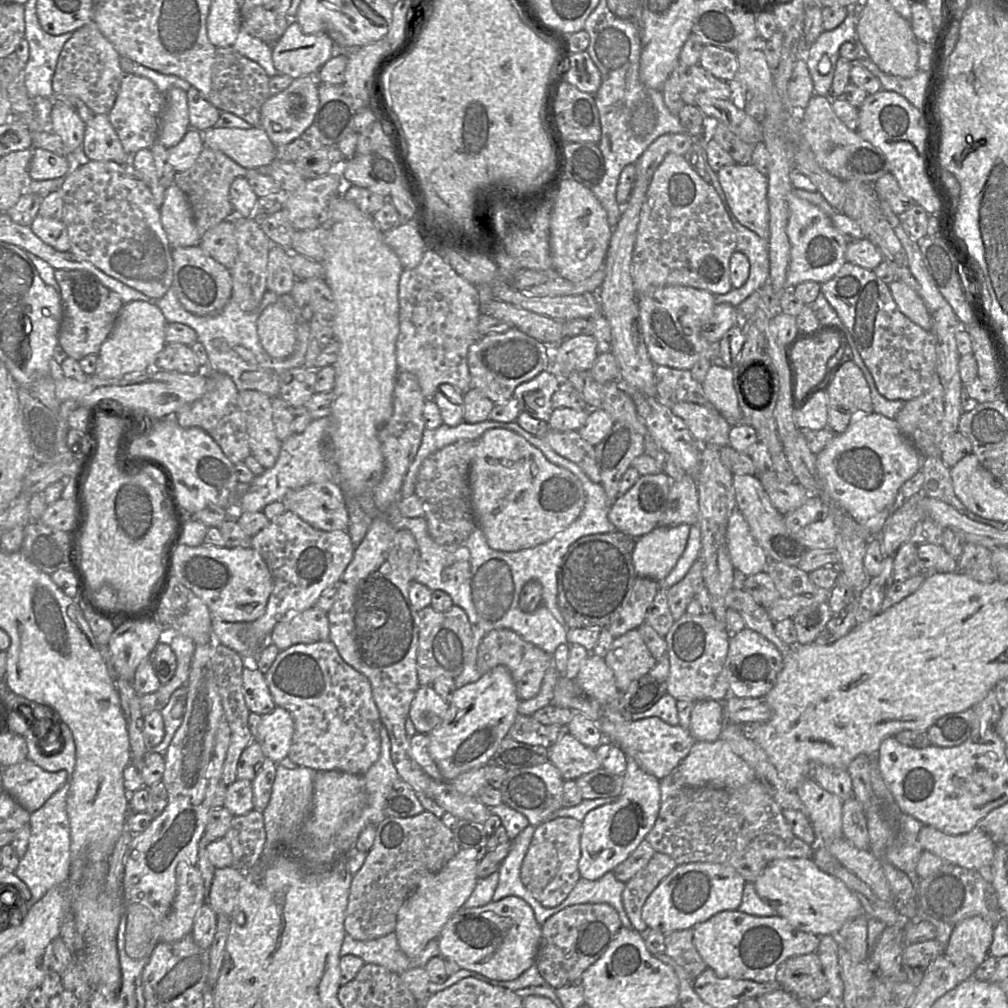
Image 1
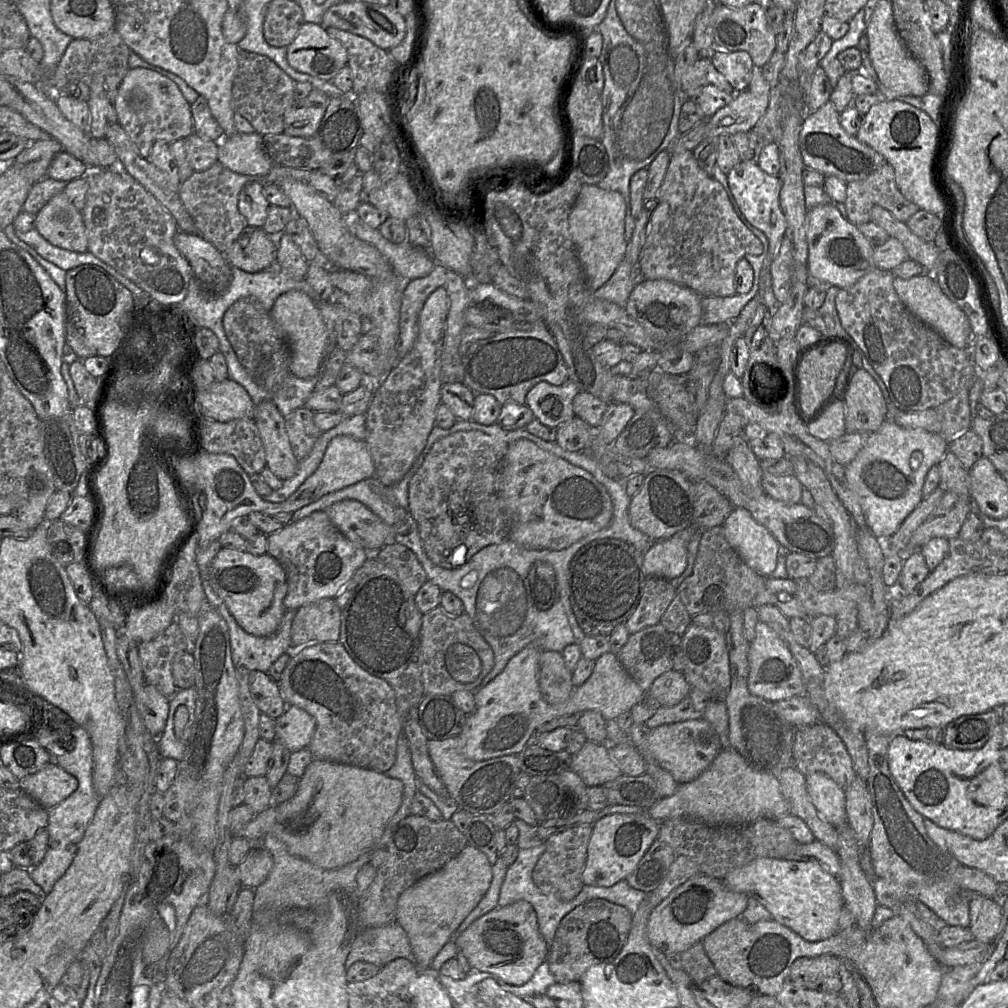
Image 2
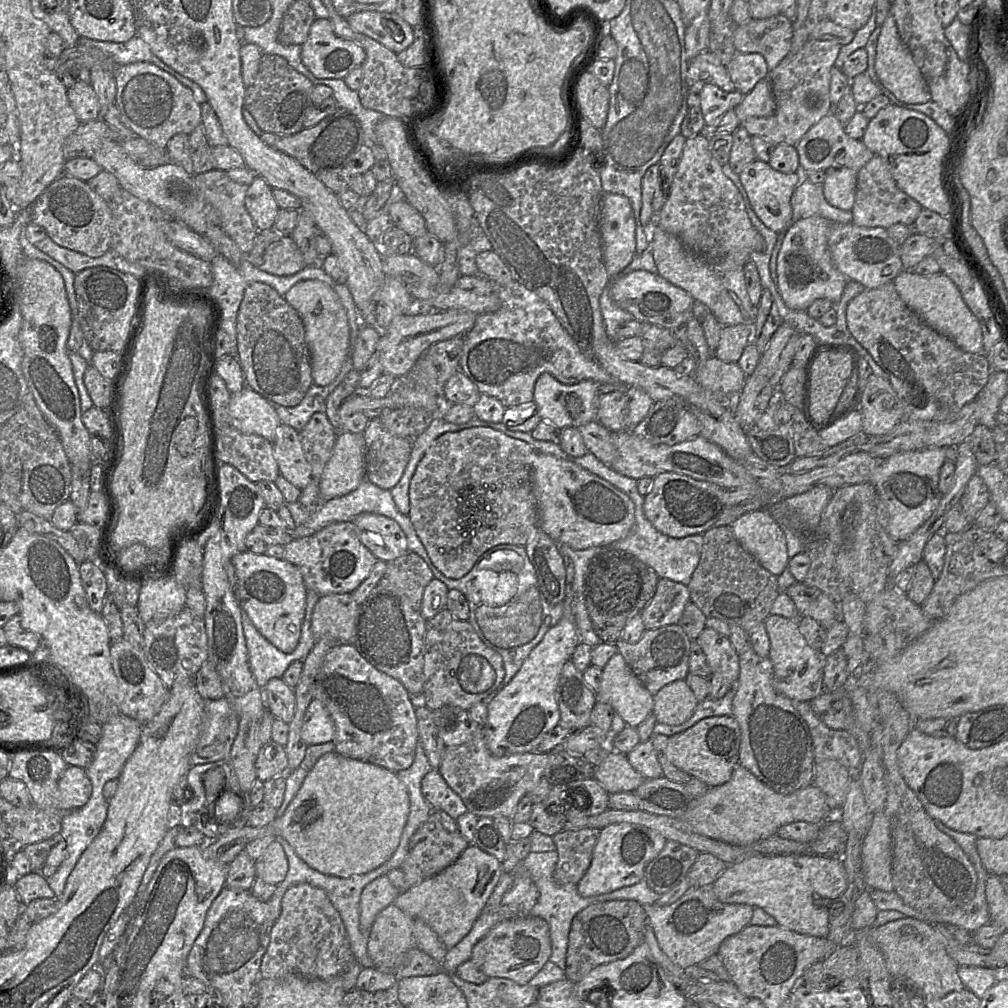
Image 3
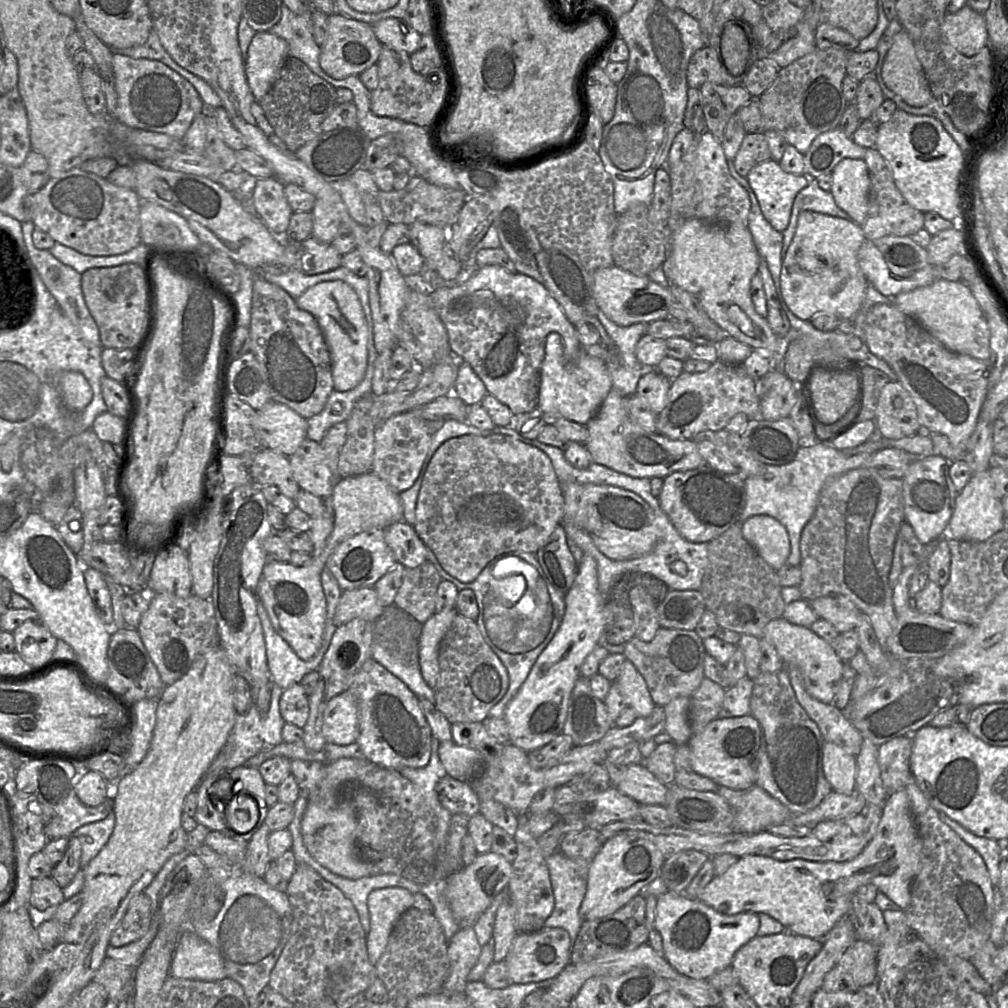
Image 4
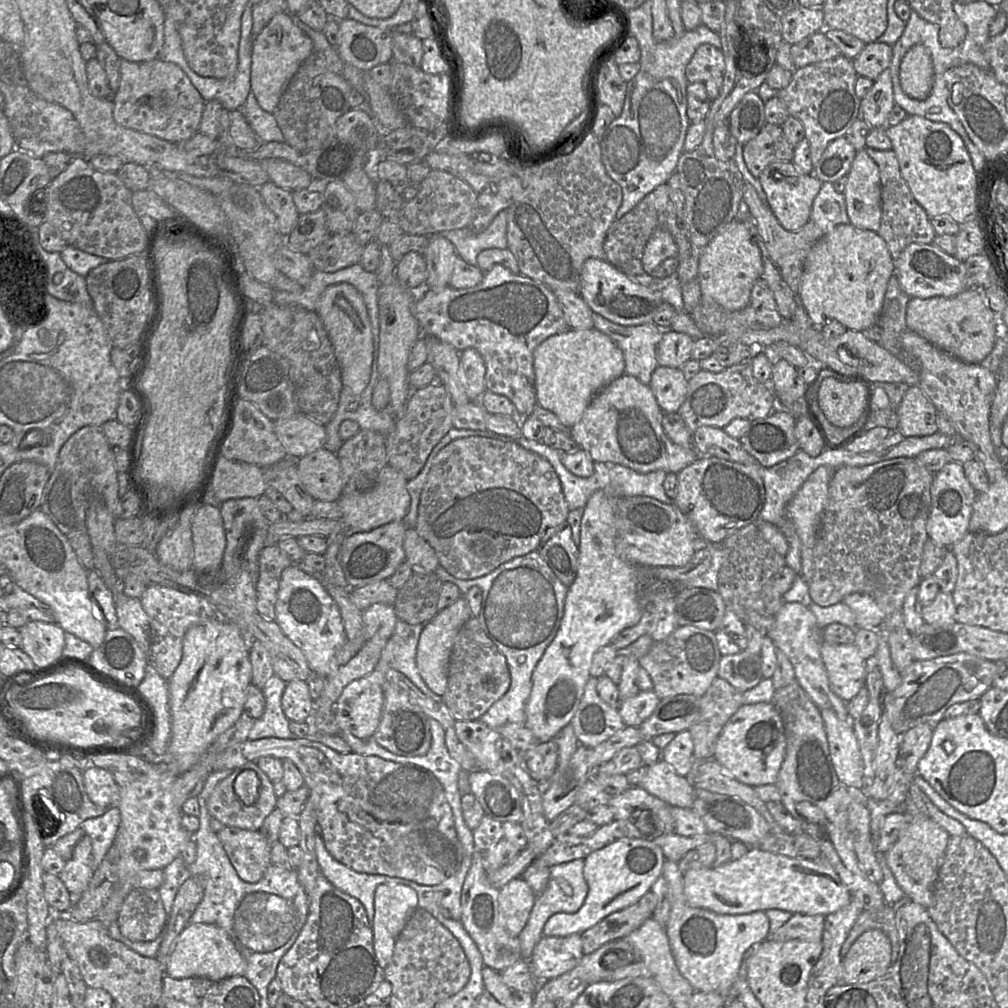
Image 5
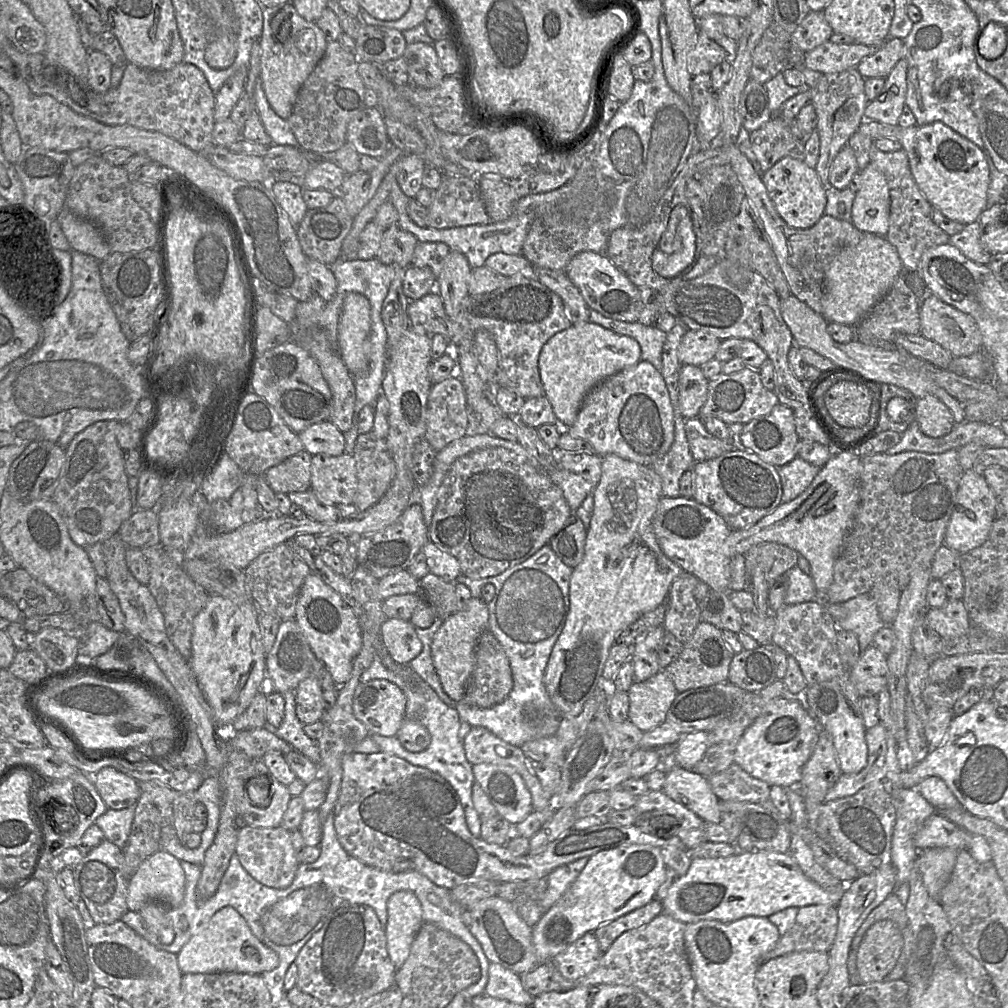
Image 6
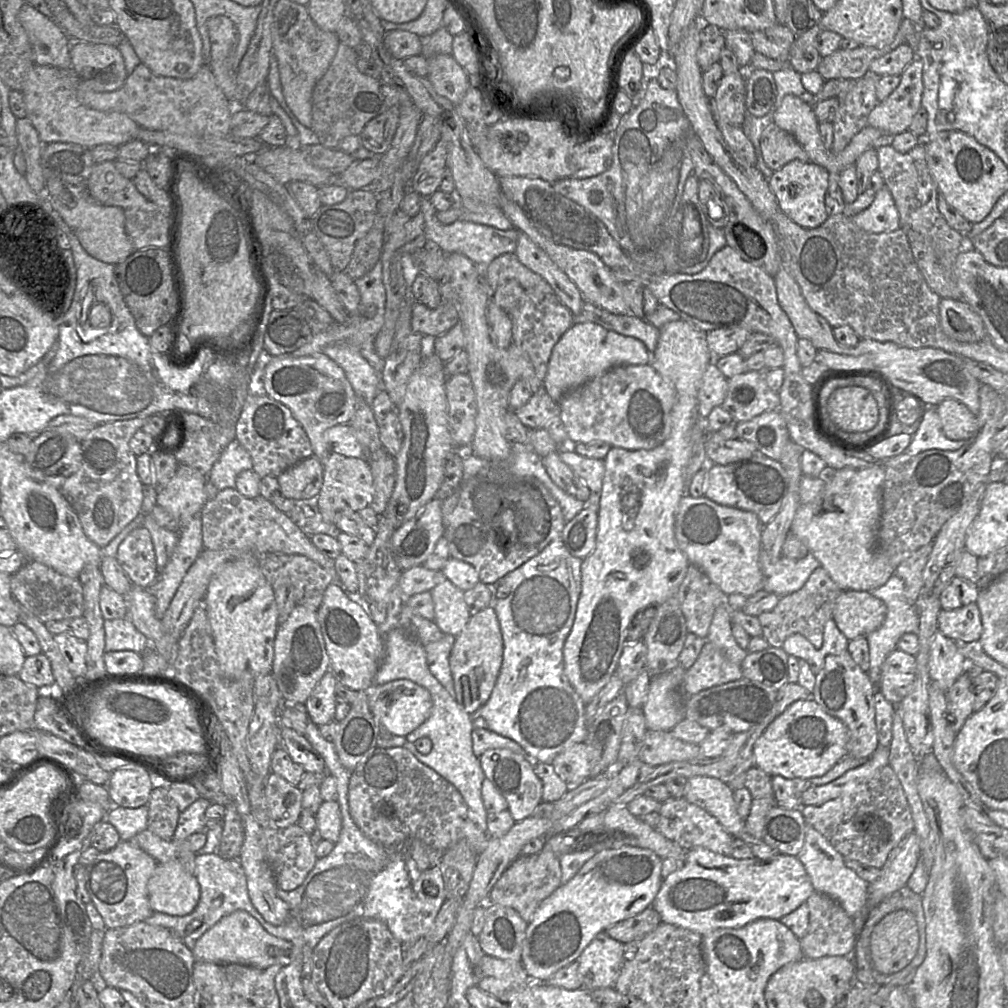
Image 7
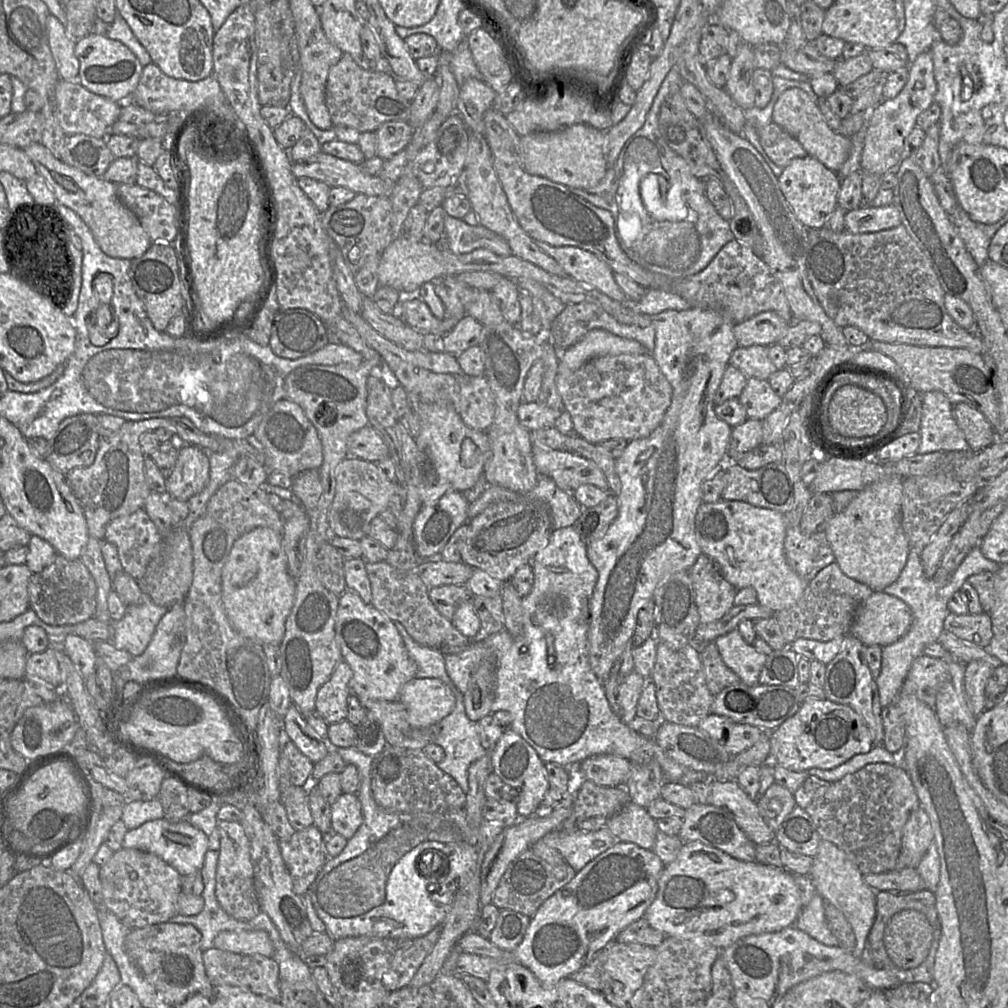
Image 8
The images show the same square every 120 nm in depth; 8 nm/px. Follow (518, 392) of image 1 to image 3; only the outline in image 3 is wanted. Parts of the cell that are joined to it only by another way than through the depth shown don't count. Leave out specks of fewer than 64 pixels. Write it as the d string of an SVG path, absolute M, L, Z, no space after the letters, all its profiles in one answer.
M542 373L534 386L533 402L537 406L539 416L560 429L579 427L596 420L600 385L592 380L583 380L567 385L559 382L549 373Z

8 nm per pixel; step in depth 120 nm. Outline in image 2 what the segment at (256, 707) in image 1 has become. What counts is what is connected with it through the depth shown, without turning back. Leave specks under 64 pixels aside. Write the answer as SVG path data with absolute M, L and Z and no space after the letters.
M250 671L249 689L255 704L262 714L277 719L288 707L281 695L278 682L266 672Z

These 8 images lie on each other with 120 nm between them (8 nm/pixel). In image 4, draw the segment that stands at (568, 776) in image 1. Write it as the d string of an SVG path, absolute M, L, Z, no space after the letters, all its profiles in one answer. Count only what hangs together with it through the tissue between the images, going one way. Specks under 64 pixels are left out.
M643 761L627 765L617 789L643 804L664 804L668 785L657 779L644 765Z

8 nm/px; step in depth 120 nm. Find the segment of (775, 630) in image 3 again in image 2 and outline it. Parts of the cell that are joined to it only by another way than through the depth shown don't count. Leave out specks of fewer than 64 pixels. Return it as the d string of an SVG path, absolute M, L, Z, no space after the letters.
M764 622L755 627L755 638L750 642L748 689L751 694L777 702L796 696L806 696L806 682L799 664L778 634Z

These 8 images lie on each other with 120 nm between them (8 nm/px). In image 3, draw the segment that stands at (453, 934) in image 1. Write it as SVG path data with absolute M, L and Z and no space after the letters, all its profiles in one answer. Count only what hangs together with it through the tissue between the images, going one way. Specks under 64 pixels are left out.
M530 915L502 920L482 939L486 956L480 970L487 977L507 978L526 985L550 960L550 927L540 917Z

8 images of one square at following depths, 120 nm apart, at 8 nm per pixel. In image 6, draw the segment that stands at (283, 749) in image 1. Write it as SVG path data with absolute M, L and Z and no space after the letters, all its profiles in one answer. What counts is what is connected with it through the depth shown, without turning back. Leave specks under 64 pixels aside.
M373 679L359 682L352 709L370 735L394 736L405 718L406 702L398 685L386 679Z

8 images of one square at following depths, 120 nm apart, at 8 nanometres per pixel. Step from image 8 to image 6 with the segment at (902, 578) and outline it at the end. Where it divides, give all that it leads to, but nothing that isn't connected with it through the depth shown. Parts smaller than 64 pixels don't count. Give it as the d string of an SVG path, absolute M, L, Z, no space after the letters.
M868 593L859 594L842 603L845 617L834 620L838 629L856 634L861 651L873 645L876 632L887 625L880 617L873 597Z

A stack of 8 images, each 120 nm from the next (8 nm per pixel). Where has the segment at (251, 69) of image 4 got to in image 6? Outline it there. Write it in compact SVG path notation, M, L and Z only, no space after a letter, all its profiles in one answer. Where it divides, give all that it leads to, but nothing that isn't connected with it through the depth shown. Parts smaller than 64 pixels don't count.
M291 3L265 8L260 39L260 79L265 97L273 111L287 119L299 89L324 56L327 39L321 29L298 14Z

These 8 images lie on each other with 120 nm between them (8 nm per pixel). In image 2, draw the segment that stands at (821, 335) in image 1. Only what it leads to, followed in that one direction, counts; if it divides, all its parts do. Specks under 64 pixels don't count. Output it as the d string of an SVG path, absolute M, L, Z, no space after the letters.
M833 339L806 349L796 366L796 399L806 414L811 414L823 400L832 395L838 375L844 367L847 353L841 340Z

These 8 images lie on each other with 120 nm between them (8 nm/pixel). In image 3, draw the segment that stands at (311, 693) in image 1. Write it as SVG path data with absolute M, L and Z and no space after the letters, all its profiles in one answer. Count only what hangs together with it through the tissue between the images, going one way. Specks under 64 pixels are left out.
M350 644L334 646L326 655L311 683L314 699L320 700L330 714L335 732L335 752L386 768L394 773L411 766L418 743L415 707L411 695L396 679L377 670Z

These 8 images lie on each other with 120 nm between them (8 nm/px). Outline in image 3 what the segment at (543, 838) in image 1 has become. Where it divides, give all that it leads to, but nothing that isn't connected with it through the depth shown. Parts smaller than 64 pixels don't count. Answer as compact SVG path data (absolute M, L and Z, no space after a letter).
M593 827L563 830L552 836L558 861L553 879L560 885L577 885L591 865L599 830Z

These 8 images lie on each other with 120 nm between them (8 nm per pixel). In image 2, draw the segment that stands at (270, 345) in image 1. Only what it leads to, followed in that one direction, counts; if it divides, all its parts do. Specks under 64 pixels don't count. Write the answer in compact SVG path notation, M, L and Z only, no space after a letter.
M291 290L279 296L269 312L286 336L291 352L290 373L303 379L315 377L331 343L330 332L318 303L302 291Z

